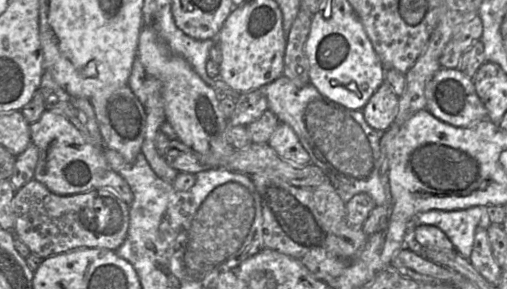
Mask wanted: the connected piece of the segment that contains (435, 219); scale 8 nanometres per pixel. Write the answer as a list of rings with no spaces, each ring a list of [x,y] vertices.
[[[476,206],[463,210],[429,210],[420,213],[414,220],[416,225],[431,225],[441,229],[454,246],[454,250],[469,259],[474,237],[479,227],[488,227],[486,207]]]

